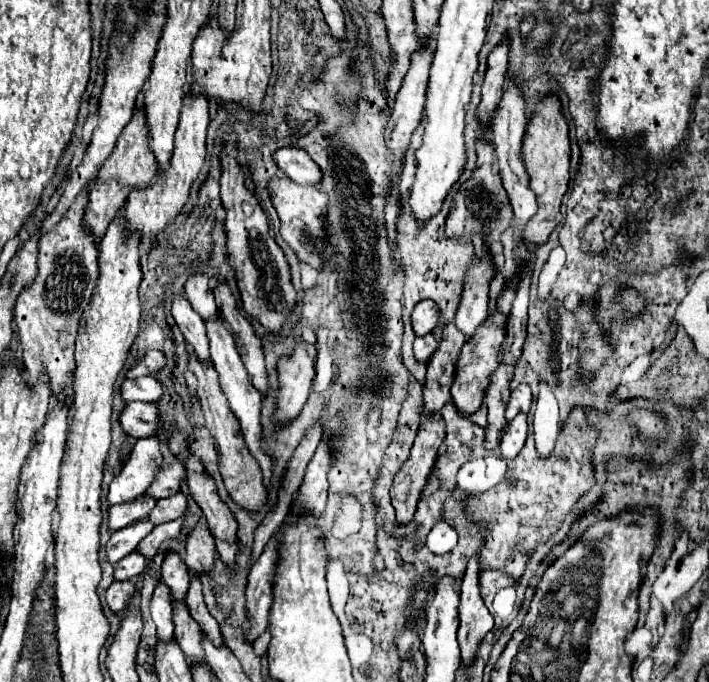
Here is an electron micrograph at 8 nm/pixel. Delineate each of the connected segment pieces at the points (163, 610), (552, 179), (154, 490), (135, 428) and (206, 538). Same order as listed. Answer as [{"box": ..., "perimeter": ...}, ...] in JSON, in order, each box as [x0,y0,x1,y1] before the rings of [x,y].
[{"box":[151,581,173,639],"perimeter":[[[163,581],[155,585],[153,597],[151,597],[151,617],[157,625],[159,639],[171,639],[173,637],[173,603],[171,603],[171,591]]]},{"box":[521,95,571,251],"perimeter":[[[547,95],[537,103],[523,135],[523,147],[521,147],[521,157],[525,163],[525,169],[529,173],[529,187],[537,195],[539,201],[539,211],[529,223],[525,225],[525,231],[521,235],[525,247],[533,251],[533,247],[545,245],[551,231],[559,225],[561,221],[561,199],[567,193],[569,187],[569,157],[571,157],[571,147],[569,147],[569,127],[567,119],[561,113],[561,101],[557,95]]]},{"box":[145,461,185,499],"perimeter":[[[173,461],[167,467],[161,467],[155,475],[155,479],[151,481],[149,489],[145,491],[145,495],[153,497],[153,499],[163,499],[169,495],[175,495],[179,491],[179,481],[185,479],[185,467],[179,461]]]},{"box":[119,403,157,437],"perimeter":[[[125,403],[121,415],[119,415],[119,423],[123,427],[125,433],[129,433],[131,437],[149,437],[151,433],[155,433],[157,429],[157,407],[153,403]]]},{"box":[185,525,215,575],"perimeter":[[[197,525],[189,537],[187,537],[187,555],[185,555],[185,563],[191,571],[197,571],[197,575],[201,573],[201,569],[209,569],[213,567],[213,555],[215,555],[215,541],[213,535],[209,533],[207,527]]]}]

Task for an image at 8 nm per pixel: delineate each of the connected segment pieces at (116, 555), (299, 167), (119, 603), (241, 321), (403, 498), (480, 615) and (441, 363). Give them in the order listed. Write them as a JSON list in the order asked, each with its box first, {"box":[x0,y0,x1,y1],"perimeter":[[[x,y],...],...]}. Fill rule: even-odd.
[{"box":[105,519,153,563],"perimeter":[[[147,519],[137,521],[125,529],[119,529],[115,533],[111,533],[111,539],[105,545],[105,553],[107,553],[107,561],[109,563],[117,563],[121,561],[125,555],[133,553],[139,545],[141,539],[145,539],[153,529],[153,523],[149,523]]]},{"box":[273,147,321,185],"perimeter":[[[281,147],[273,153],[273,161],[277,167],[295,183],[301,185],[317,185],[321,183],[321,169],[313,163],[307,151],[299,147]]]},{"box":[105,581,135,613],"perimeter":[[[123,581],[123,583],[113,583],[107,593],[105,593],[105,599],[107,599],[107,605],[113,613],[121,613],[125,609],[125,603],[129,599],[129,595],[135,591],[135,585],[131,581]]]},{"box":[213,279,267,393],"perimeter":[[[219,279],[219,283],[215,285],[213,295],[215,295],[217,307],[219,307],[221,319],[227,323],[231,335],[237,341],[237,351],[241,355],[241,361],[243,361],[247,373],[251,375],[253,387],[259,389],[261,393],[265,393],[267,391],[267,371],[265,371],[265,361],[263,361],[261,339],[255,335],[251,323],[237,307],[233,293],[223,279]]]},{"box":[391,415,445,525],"perimeter":[[[435,415],[433,419],[421,419],[421,431],[417,433],[411,455],[403,463],[403,467],[397,471],[393,487],[391,487],[391,503],[395,507],[395,515],[397,515],[399,525],[407,525],[413,519],[415,509],[417,509],[417,501],[419,501],[421,491],[427,483],[427,477],[429,477],[429,473],[435,465],[435,459],[437,459],[437,453],[439,453],[439,447],[443,443],[443,439],[445,439],[445,423],[439,415]]]},{"box":[457,555,493,665],"perimeter":[[[473,555],[467,563],[467,571],[461,581],[461,605],[459,605],[459,631],[457,641],[461,647],[463,663],[469,665],[477,653],[479,643],[493,629],[493,617],[485,607],[479,591],[479,557]]]},{"box":[423,323,465,415],"perimeter":[[[449,323],[443,331],[443,341],[427,361],[427,375],[423,383],[423,413],[433,415],[451,401],[451,385],[455,377],[455,361],[465,343],[465,335]]]}]

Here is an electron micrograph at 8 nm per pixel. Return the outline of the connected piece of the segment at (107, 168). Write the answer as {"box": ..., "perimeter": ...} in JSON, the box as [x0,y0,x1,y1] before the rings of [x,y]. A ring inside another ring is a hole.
{"box":[85,103,157,239],"perimeter":[[[141,103],[141,105],[135,107],[133,117],[125,125],[125,129],[121,131],[113,153],[101,165],[101,169],[97,173],[97,179],[89,187],[89,205],[87,205],[87,213],[85,213],[85,227],[95,239],[99,239],[107,231],[107,227],[113,221],[115,213],[125,205],[125,199],[129,197],[129,191],[133,187],[151,183],[155,179],[157,161],[155,161],[153,151],[149,149],[147,135],[149,135],[149,125],[147,125],[145,109],[143,109],[143,103]]]}

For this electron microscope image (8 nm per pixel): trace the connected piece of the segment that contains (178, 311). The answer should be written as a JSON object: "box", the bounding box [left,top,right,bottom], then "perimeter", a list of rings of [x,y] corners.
{"box":[171,295,211,361],"perimeter":[[[175,295],[173,305],[171,305],[171,315],[181,329],[185,341],[191,345],[191,349],[199,355],[201,361],[211,361],[209,359],[209,341],[205,333],[205,325],[201,315],[197,315],[191,307],[191,303],[185,299],[185,295]]]}

